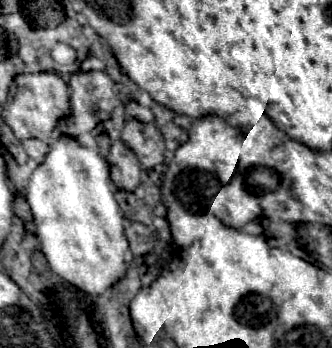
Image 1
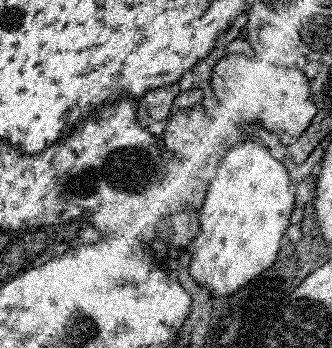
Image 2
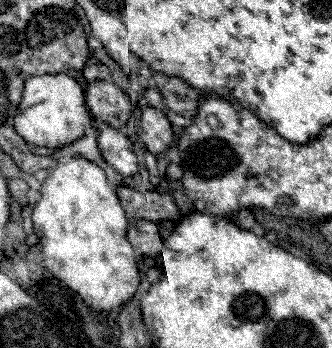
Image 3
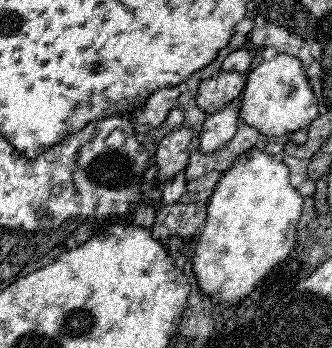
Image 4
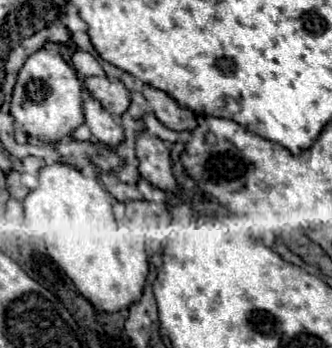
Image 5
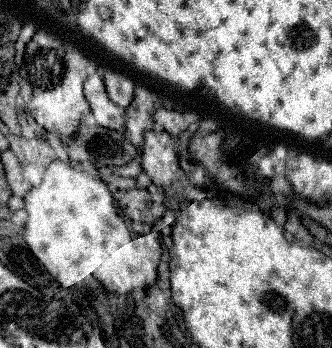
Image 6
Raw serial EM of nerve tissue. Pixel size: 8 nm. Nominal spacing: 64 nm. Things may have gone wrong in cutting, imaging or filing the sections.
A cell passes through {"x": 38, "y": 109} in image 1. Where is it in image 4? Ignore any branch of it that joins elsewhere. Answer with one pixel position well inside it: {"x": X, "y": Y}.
{"x": 277, "y": 99}

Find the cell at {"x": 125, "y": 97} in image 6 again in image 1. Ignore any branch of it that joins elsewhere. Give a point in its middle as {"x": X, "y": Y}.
{"x": 92, "y": 95}

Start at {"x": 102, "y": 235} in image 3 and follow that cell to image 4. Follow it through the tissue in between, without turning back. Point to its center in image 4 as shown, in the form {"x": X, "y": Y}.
{"x": 250, "y": 221}

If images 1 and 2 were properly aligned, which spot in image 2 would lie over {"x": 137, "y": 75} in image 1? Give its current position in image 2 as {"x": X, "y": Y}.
{"x": 192, "y": 55}

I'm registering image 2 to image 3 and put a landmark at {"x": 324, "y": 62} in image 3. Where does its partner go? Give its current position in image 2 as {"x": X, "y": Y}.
{"x": 10, "y": 70}

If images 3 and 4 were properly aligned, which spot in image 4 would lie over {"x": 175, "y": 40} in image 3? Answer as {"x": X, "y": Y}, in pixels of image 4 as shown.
{"x": 154, "y": 55}

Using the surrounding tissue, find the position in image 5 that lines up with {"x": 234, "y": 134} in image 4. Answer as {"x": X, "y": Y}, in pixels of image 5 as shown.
{"x": 90, "y": 134}

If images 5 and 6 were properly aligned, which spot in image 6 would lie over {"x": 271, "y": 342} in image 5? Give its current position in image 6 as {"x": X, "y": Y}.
{"x": 282, "y": 322}

